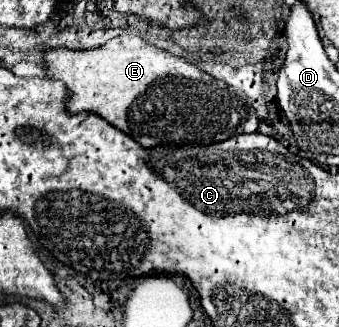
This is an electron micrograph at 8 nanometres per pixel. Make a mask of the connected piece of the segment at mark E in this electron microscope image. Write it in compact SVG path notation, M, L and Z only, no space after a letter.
M120 35L120 37L114 37L110 39L108 43L104 43L102 47L96 47L96 49L84 49L84 51L70 51L70 49L50 49L46 55L46 69L48 69L48 77L50 79L60 79L70 91L72 91L72 97L68 99L68 109L72 113L78 113L78 111L94 111L98 113L100 117L104 117L108 123L112 123L114 127L118 127L120 131L124 131L126 135L130 135L132 139L136 139L142 147L154 147L154 145L210 145L214 141L224 141L224 139L230 139L234 135L242 135L242 133L256 133L258 131L258 113L256 109L248 103L248 97L244 93L240 93L238 89L226 85L224 81L220 79L214 79L212 75L204 73L200 67L196 67L194 63L186 61L184 57L178 57L178 55L172 55L148 41L144 41L142 37L138 35Z

